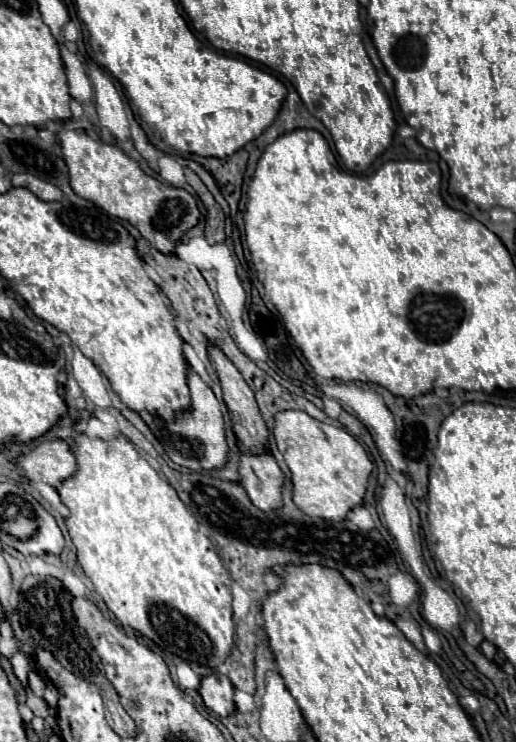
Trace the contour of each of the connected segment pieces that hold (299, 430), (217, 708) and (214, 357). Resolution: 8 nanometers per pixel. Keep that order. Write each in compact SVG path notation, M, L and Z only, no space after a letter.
M283 410L275 414L273 436L291 470L293 502L307 516L337 522L345 520L347 512L363 502L373 464L363 446L349 432L323 424L301 410Z
M209 674L201 678L199 694L205 702L205 706L219 716L229 716L235 710L233 702L233 684L223 674Z
M211 344L211 346L207 348L207 352L209 352L209 360L211 360L211 364L213 364L215 372L217 372L217 378L219 378L219 382L221 382L223 400L225 400L225 404L227 404L227 410L229 410L229 416L231 416L231 422L233 422L233 432L235 432L235 436L239 438L239 442L241 442L249 452L253 452L253 454L263 452L265 446L267 446L267 436L269 436L269 432L267 432L267 428L265 428L265 422L263 422L261 414L259 414L259 408L257 408L257 402L255 402L253 390L251 390L251 388L247 386L247 382L241 378L239 370L231 364L231 360L229 360L215 344Z

